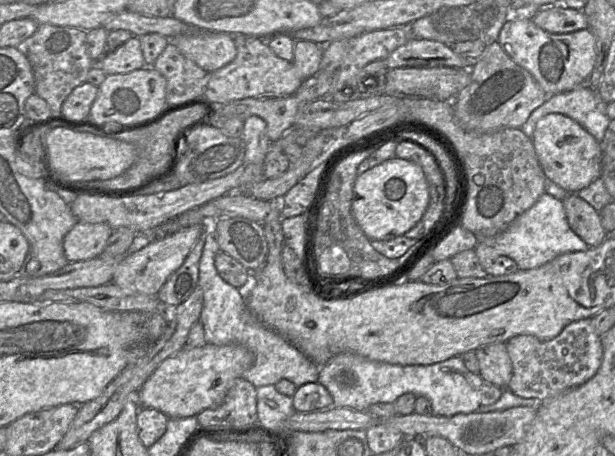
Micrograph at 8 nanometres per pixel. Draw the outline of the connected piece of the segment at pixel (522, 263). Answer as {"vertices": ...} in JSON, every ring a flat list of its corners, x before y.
{"vertices":[[547,192,542,194,530,209,516,217,503,232,493,237,477,238,478,242,514,260,519,270,538,268,561,254,586,251,590,248,570,228,563,202]]}

